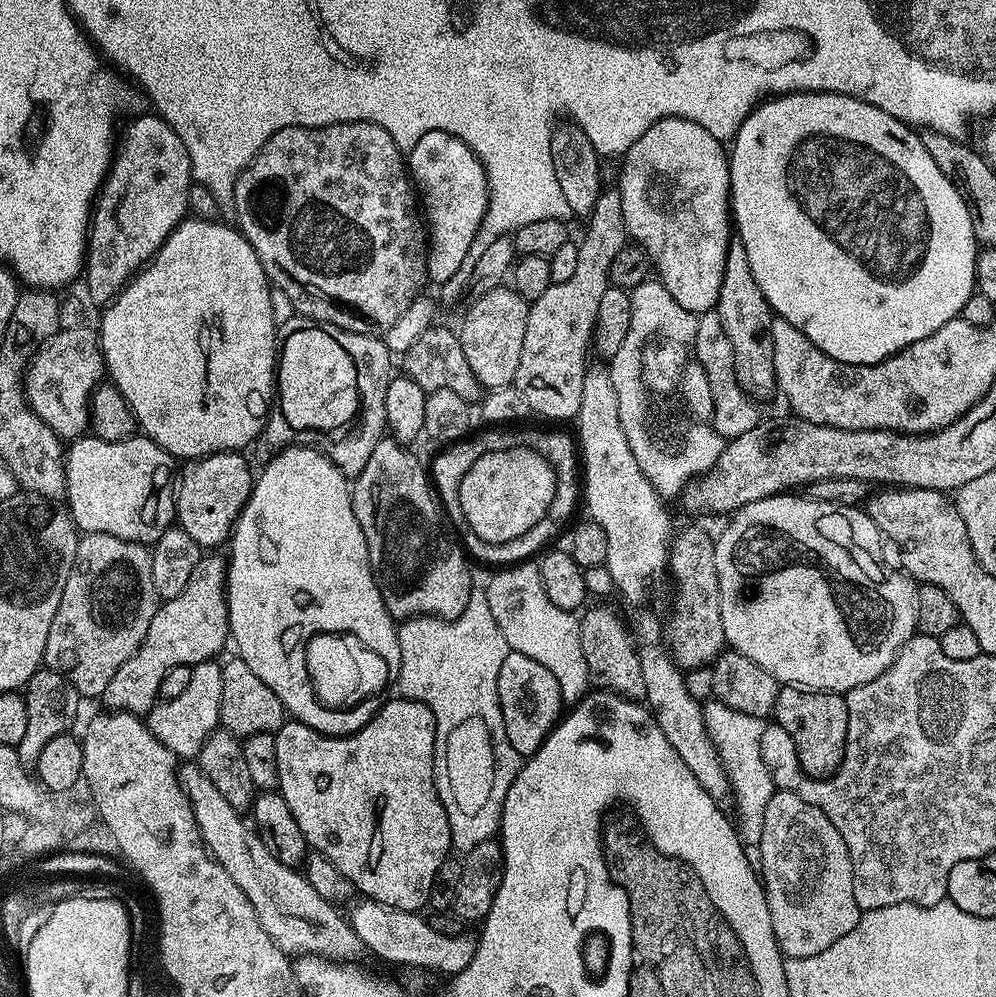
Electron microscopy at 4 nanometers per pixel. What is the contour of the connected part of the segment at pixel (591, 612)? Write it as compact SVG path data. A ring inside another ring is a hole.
M591 606L585 607L583 609L582 615L579 617L580 622L580 637L582 638L582 655L586 657L586 670L590 677L591 683L595 685L597 689L603 690L605 692L613 692L615 696L624 696L628 700L634 700L637 702L644 700L644 691L646 690L646 682L642 682L642 662L640 661L640 654L637 645L634 643L632 645L632 640L628 637L627 628L620 622L619 616L616 614L615 610L612 608L591 608Z

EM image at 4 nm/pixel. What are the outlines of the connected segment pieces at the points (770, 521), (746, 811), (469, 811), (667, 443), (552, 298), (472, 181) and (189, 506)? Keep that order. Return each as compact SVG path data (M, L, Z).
M781 494L767 496L758 502L750 502L736 512L731 513L724 533L715 537L716 573L720 587L720 609L722 610L722 630L727 647L733 652L750 658L750 662L758 662L766 674L774 677L782 686L795 686L809 690L823 690L843 694L854 686L862 686L866 682L874 682L878 674L882 674L896 657L896 652L912 636L917 635L916 619L918 618L918 584L903 571L895 572L887 568L880 556L880 540L882 533L868 516L867 511L856 506L842 506L834 502L818 502L808 499L804 494Z
M715 698L707 701L703 709L706 730L718 750L732 787L731 799L736 800L736 812L740 815L740 839L748 846L759 845L762 838L762 822L766 818L766 806L774 791L770 770L766 770L766 762L762 762L762 730L765 721L759 716L730 710L730 706Z
M480 590L473 591L466 610L462 610L458 618L439 620L437 616L414 616L403 621L396 633L400 647L399 695L405 700L421 700L434 714L436 789L452 827L453 849L463 854L478 846L478 842L497 835L506 794L520 773L522 757L510 746L510 738L506 738L498 698L498 670L502 670L502 662L510 649L506 638L502 638L502 630L498 630L498 622L494 622L494 614L490 614L490 602Z
M649 278L631 289L630 295L630 330L626 330L626 338L622 346L618 346L618 354L610 357L612 381L618 394L618 418L622 422L626 442L630 442L630 450L634 450L634 459L638 466L642 466L642 474L646 474L660 497L671 502L693 481L720 463L726 441L712 425L710 382L706 382L704 368L695 358L697 313L682 310L682 306L670 298L668 291L656 278Z
M612 186L612 188L605 187L600 193L598 202L594 206L591 216L587 219L588 230L585 232L585 240L579 241L578 244L578 270L574 270L574 274L567 282L558 282L557 284L551 284L546 290L546 294L542 294L542 298L531 301L528 317L526 318L526 334L522 343L522 356L519 359L518 370L514 381L514 387L518 390L522 390L522 394L526 394L526 402L530 402L533 413L538 417L545 416L545 421L556 422L552 420L569 420L569 422L575 421L578 413L580 413L580 407L582 406L582 386L584 385L584 373L588 371L590 367L590 361L588 361L588 348L590 352L590 345L594 340L594 333L596 330L596 319L598 318L598 302L602 302L602 294L610 286L608 279L608 268L615 260L615 256L619 251L630 244L630 237L628 234L628 227L626 222L622 218L622 198L620 197L619 187Z
M443 130L422 134L407 153L406 163L426 217L428 280L441 286L462 266L470 244L480 232L488 212L488 171L466 142Z
M239 451L215 452L212 456L202 456L183 465L178 476L176 486L176 519L175 523L194 542L198 542L201 550L216 550L219 544L227 545L232 535L232 528L236 525L236 519L240 517L240 511L246 506L246 502L252 493L254 483L254 471L248 465L248 460Z

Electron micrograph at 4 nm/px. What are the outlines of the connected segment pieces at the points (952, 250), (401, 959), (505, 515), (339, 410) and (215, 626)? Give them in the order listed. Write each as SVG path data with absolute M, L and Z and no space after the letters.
M786 92L765 98L753 108L731 141L728 169L730 216L738 239L742 246L746 246L750 270L754 270L758 286L762 286L766 302L779 319L802 330L811 344L838 362L877 364L890 358L906 346L934 334L938 326L946 326L946 322L957 319L976 291L978 241L964 195L954 186L954 182L950 182L950 178L946 178L946 174L942 174L942 170L938 170L938 162L934 162L926 146L922 146L919 131L886 114L886 110L870 106L870 102L862 102L837 92Z
M367 898L359 902L361 904L351 905L352 929L354 934L358 934L365 949L369 953L372 951L380 960L389 960L392 964L405 964L408 968L429 968L432 972L445 972L445 977L451 978L457 976L468 965L474 954L476 940L467 934L442 934L432 927L427 919L423 920L423 915L394 910L390 906L382 906L382 902L374 902Z
M513 446L497 452L480 453L478 462L474 462L460 480L458 502L462 506L462 514L466 514L470 530L474 530L482 542L500 544L520 538L532 526L542 522L551 513L555 489L556 472L551 462L534 448Z
M308 326L283 337L278 348L278 367L276 369L276 391L278 412L292 428L300 432L328 432L331 428L340 428L343 424L351 425L360 411L360 374L357 361L351 351L344 348L331 336L331 331L320 326Z
M201 555L198 566L190 573L186 590L174 598L163 601L150 622L148 637L138 651L110 678L102 697L103 707L114 712L147 714L156 707L166 670L174 666L200 664L204 660L219 657L224 643L230 640L228 631L228 566L223 555Z

